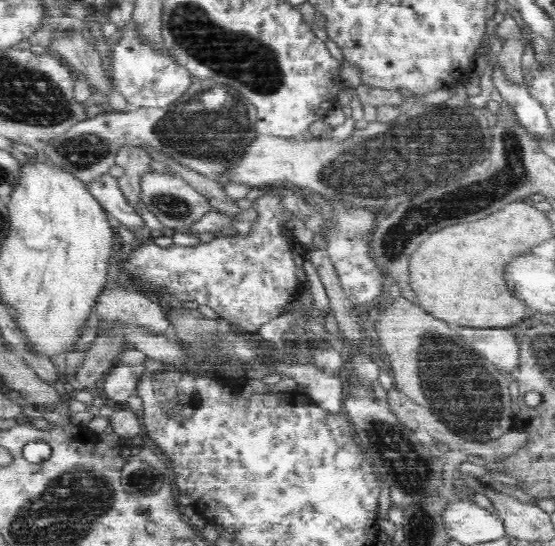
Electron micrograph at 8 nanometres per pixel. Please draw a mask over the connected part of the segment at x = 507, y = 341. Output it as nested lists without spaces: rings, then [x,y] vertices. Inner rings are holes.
[[[460,326],[459,334],[476,352],[490,359],[500,371],[511,372],[518,361],[518,344],[513,333],[504,327]]]

